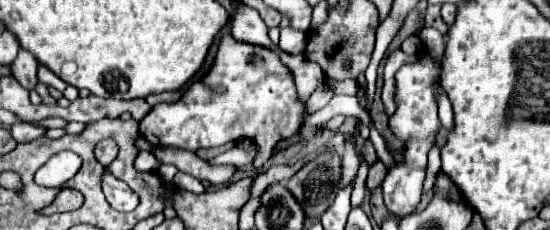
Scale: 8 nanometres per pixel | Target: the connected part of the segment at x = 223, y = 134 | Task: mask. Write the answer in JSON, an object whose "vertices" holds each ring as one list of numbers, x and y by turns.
{"vertices":[[226,33,226,35,222,35,218,55,216,55,216,61,214,61,210,73,202,81,192,83,190,89,184,93,184,97,178,103,160,103,160,105,152,107,152,111,140,121,140,133,154,147,156,145,160,145,160,147,180,147,180,149,188,149,188,151,220,147,228,141,238,141,238,139,246,137,246,139,252,139,254,143,258,143,258,147,262,149,262,153,260,153,262,159,256,161,256,169,260,169,262,163,270,159,270,149,278,141,298,133,306,115,322,109,324,105,328,105,332,95,334,93,328,87,322,85,312,93,308,103,302,103,296,95,296,87,294,87,294,81,292,81,292,75,290,75,288,67,282,65,282,61,276,57,276,53,272,53,264,47,258,47,258,45,240,43,232,35]]}

